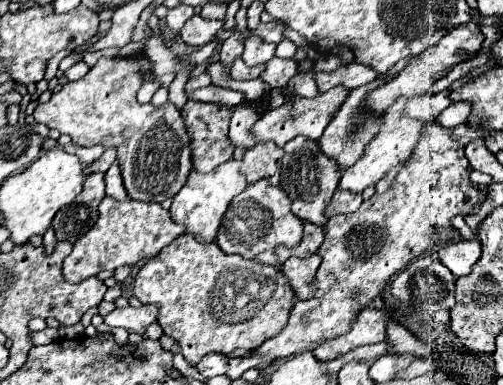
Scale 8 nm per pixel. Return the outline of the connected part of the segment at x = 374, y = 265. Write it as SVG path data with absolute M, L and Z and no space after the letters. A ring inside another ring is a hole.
M432 123L390 191L384 195L376 193L354 213L328 219L326 239L318 249L322 265L314 279L318 283L314 299L296 299L288 325L276 337L266 339L258 353L270 359L284 359L346 333L358 311L380 297L390 277L432 247L436 231L448 229L454 215L468 215L476 207L480 191L472 183L468 167L464 145L450 135L448 127Z

